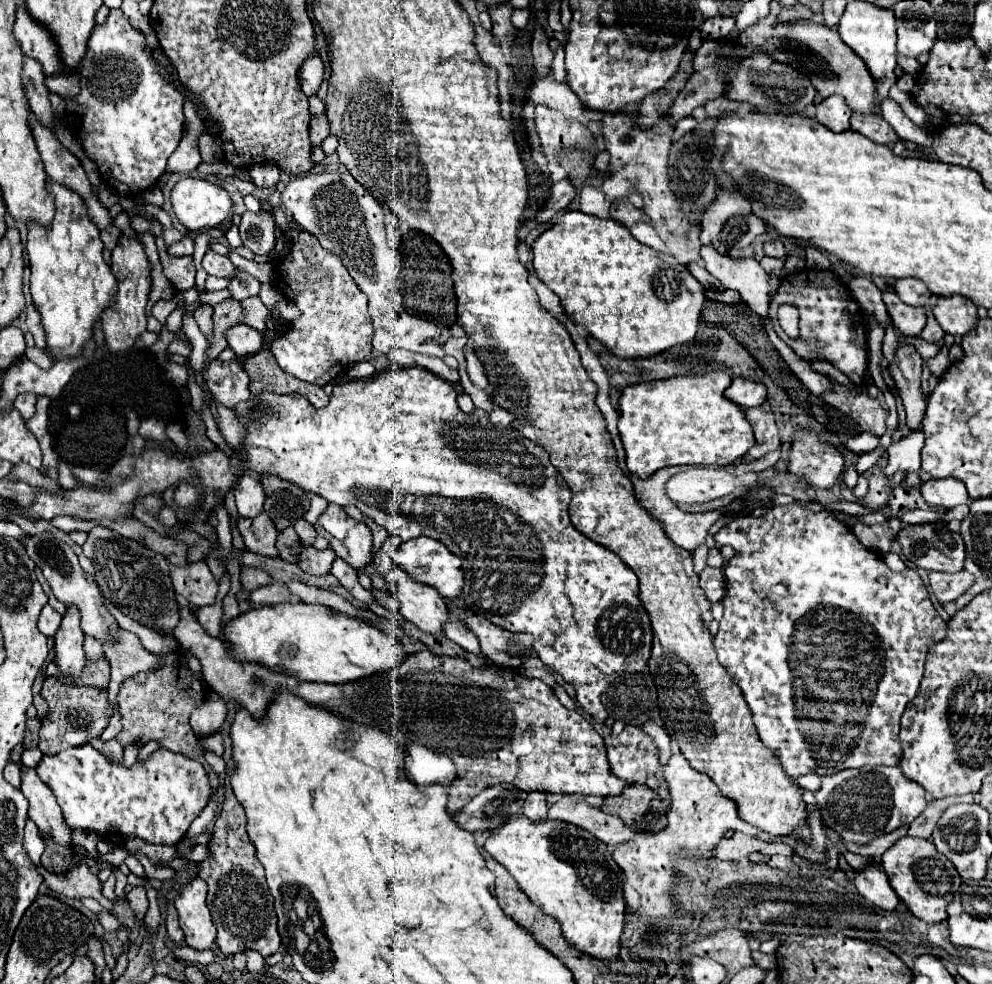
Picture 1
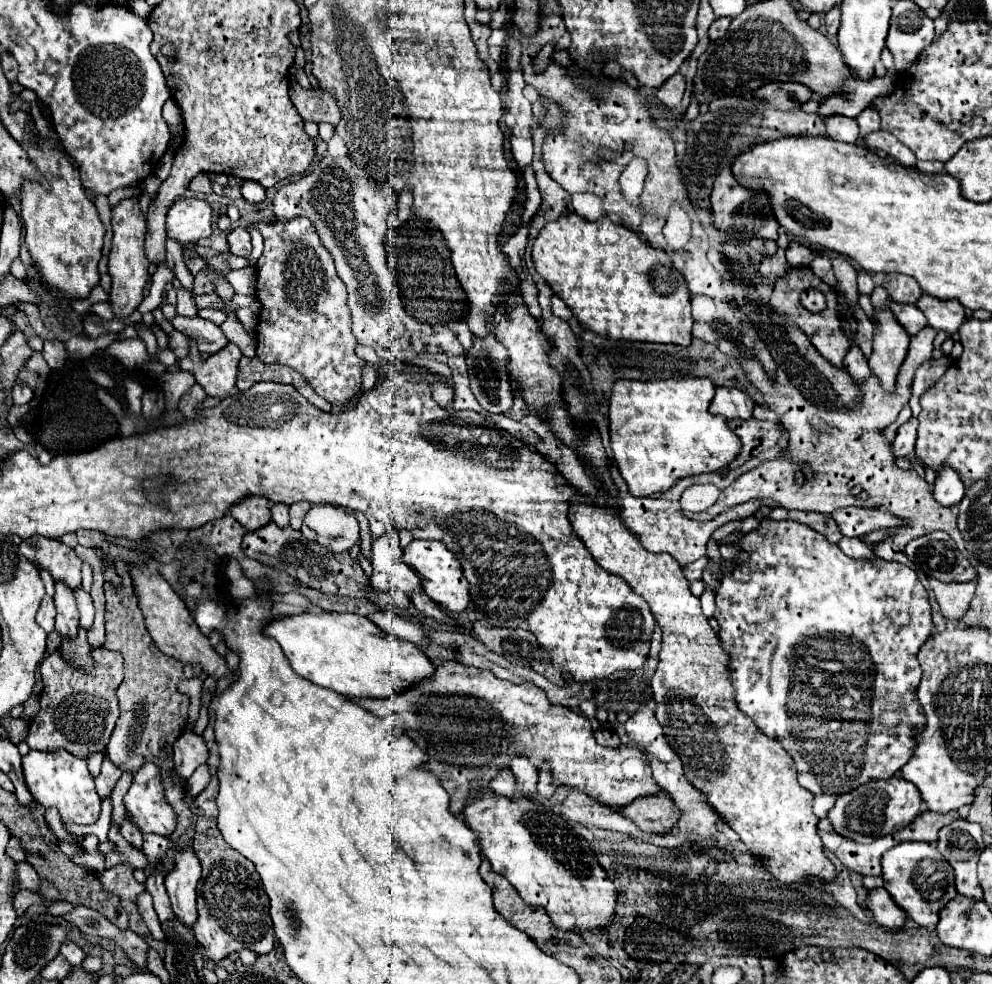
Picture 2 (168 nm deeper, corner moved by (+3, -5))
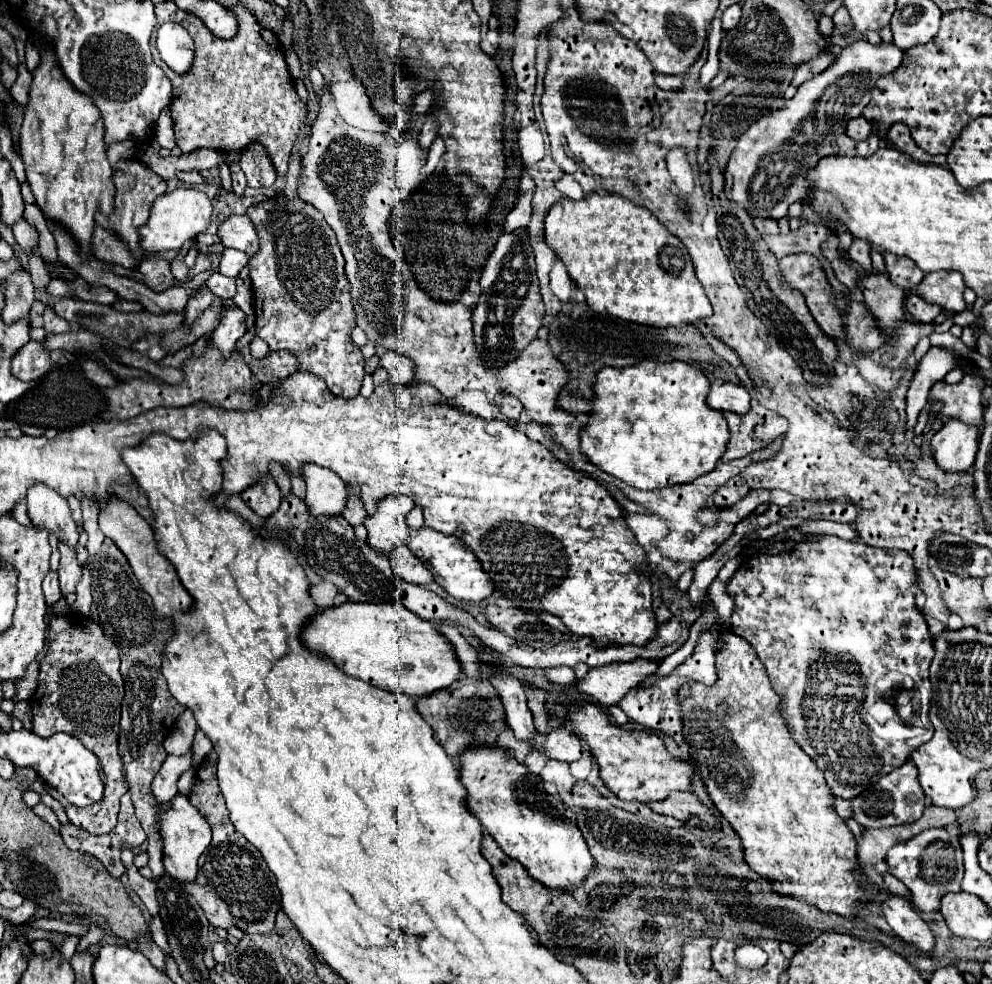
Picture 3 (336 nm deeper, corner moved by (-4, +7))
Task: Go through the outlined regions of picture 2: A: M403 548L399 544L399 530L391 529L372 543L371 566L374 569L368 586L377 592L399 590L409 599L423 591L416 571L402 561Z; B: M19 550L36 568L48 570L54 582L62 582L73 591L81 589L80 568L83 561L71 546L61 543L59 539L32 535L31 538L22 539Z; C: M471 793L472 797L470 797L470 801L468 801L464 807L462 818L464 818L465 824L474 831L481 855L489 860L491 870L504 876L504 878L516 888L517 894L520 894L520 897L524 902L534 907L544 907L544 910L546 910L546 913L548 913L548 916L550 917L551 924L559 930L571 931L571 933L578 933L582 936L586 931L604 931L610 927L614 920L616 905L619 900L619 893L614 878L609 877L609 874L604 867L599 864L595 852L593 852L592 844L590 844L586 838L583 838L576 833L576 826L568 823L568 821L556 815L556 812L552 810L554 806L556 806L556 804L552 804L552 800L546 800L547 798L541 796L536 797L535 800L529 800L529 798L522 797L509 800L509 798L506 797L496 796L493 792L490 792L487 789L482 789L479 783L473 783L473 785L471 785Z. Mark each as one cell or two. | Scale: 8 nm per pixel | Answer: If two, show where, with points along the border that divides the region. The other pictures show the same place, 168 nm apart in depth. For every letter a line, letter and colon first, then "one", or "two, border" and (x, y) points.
A: one
B: one
C: one

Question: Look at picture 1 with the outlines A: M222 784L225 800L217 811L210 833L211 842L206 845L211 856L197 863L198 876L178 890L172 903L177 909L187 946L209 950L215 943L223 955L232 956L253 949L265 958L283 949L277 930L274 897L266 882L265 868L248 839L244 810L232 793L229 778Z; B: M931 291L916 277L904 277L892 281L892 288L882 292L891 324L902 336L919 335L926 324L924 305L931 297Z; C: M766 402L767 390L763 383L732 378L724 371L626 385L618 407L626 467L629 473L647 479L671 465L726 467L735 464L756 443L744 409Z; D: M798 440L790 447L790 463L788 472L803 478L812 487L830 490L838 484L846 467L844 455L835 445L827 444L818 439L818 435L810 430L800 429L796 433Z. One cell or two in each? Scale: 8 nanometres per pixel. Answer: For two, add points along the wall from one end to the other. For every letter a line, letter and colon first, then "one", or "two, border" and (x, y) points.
A: two, border (197, 876), (207, 885), (205, 903), (216, 930), (215, 942)
B: two, border (892, 287), (893, 291), (907, 304), (923, 307)
C: two, border (732, 378), (722, 394), (743, 410)
D: one

